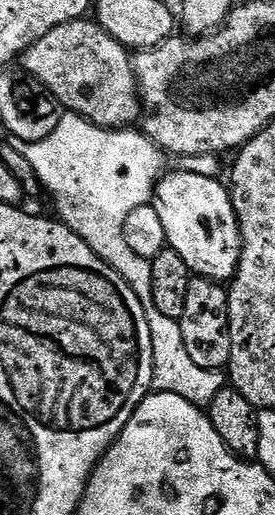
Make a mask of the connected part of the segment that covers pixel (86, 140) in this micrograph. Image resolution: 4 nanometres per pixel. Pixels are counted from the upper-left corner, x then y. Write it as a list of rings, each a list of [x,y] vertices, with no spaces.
[[[73,113],[63,114],[60,125],[44,141],[21,144],[20,150],[28,161],[32,161],[32,169],[36,177],[42,183],[43,192],[54,202],[57,218],[66,224],[72,233],[76,233],[124,281],[128,281],[128,289],[140,297],[140,305],[144,305],[144,317],[148,317],[148,329],[152,333],[152,365],[154,366],[155,392],[163,391],[172,393],[176,397],[184,397],[184,401],[195,403],[198,407],[205,408],[220,393],[222,387],[227,386],[228,379],[222,371],[205,371],[200,365],[192,362],[192,356],[188,349],[184,349],[184,333],[180,333],[180,325],[172,317],[164,317],[160,309],[156,309],[156,301],[152,301],[152,265],[150,260],[144,257],[136,257],[124,241],[124,221],[132,214],[132,209],[140,209],[147,206],[154,198],[154,189],[159,179],[164,174],[162,159],[164,155],[159,148],[154,146],[152,140],[147,139],[145,134],[138,129],[111,129],[109,127],[98,127],[90,123],[82,115]]]

